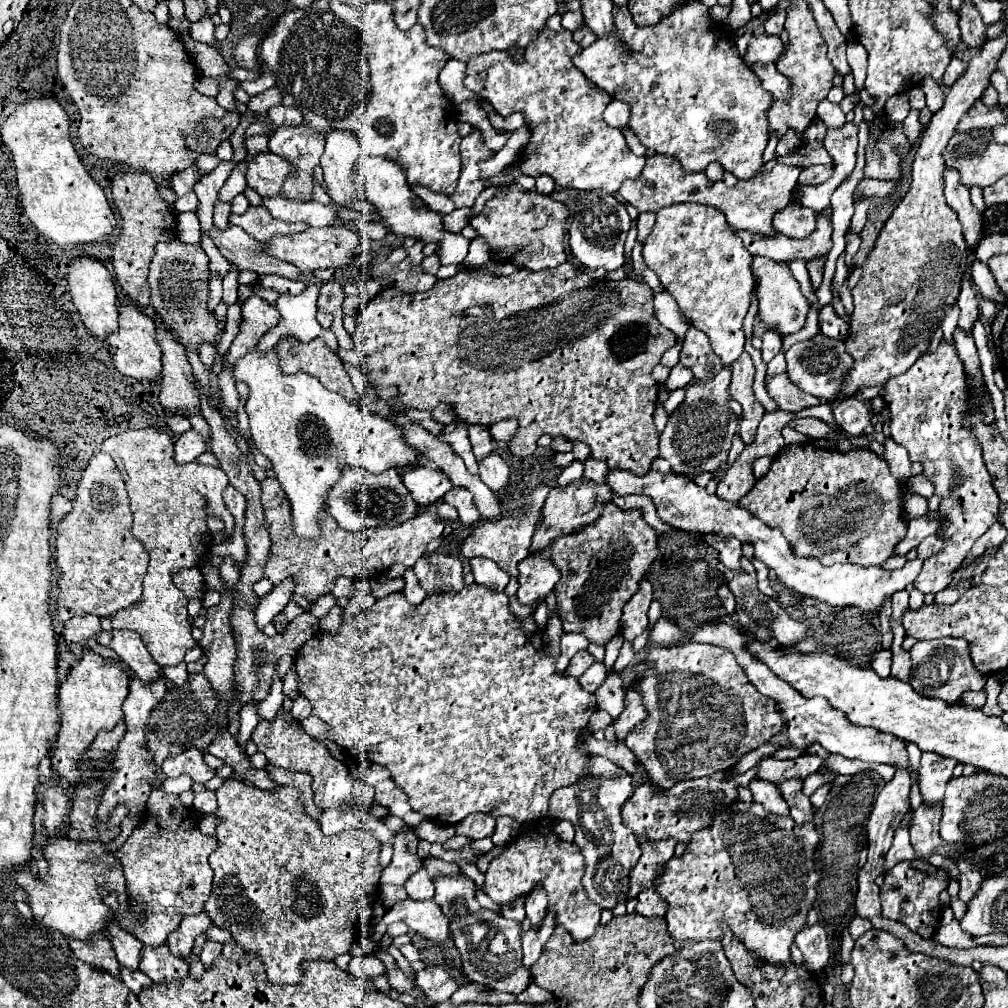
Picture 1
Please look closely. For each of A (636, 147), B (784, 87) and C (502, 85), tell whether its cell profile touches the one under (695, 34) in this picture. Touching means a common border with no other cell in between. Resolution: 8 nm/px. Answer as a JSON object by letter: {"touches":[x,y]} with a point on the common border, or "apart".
{"A":{"touches":[637,138]},"B":{"touches":[763,85]},"C":{"touches":[586,76]}}

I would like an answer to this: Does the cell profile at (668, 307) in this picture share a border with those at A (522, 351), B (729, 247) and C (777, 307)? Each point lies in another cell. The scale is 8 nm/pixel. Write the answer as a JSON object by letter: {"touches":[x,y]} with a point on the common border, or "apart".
{"A":{"touches":[659,320]},"B":{"touches":[675,301]},"C":"apart"}

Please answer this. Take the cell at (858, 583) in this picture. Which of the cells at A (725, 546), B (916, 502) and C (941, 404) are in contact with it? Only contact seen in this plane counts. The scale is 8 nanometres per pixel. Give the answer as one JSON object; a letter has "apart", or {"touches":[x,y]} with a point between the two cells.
{"A":{"touches":[727,536]},"B":"apart","C":{"touches":[919,572]}}

